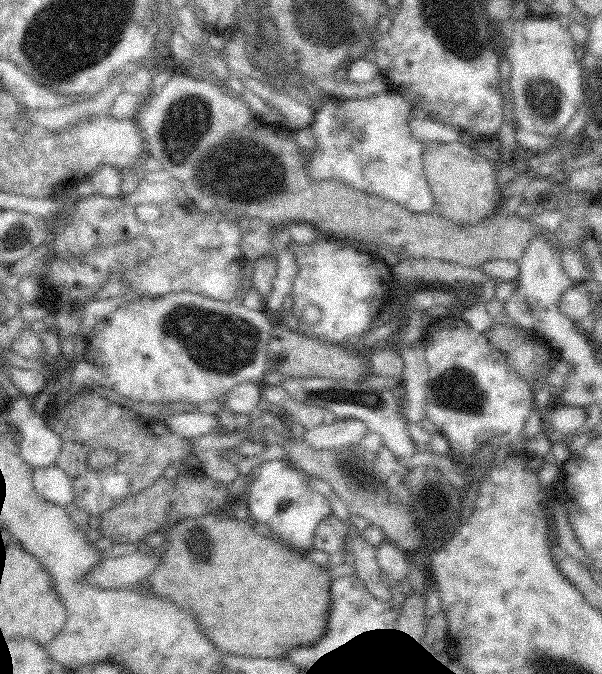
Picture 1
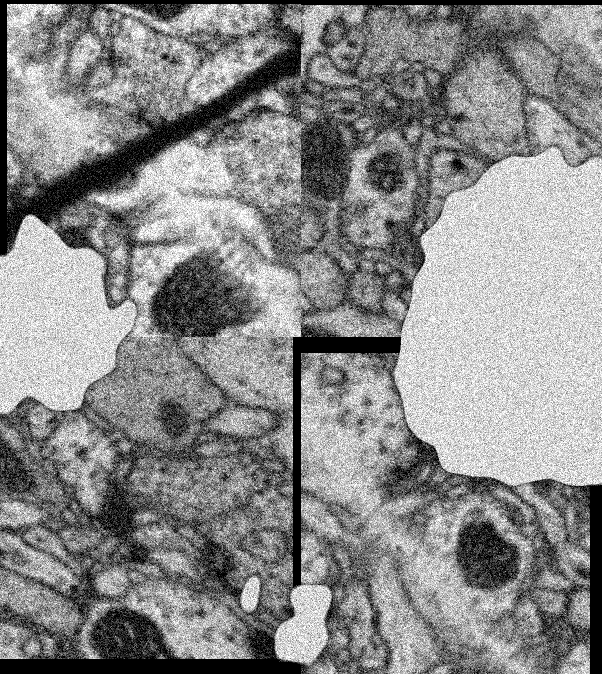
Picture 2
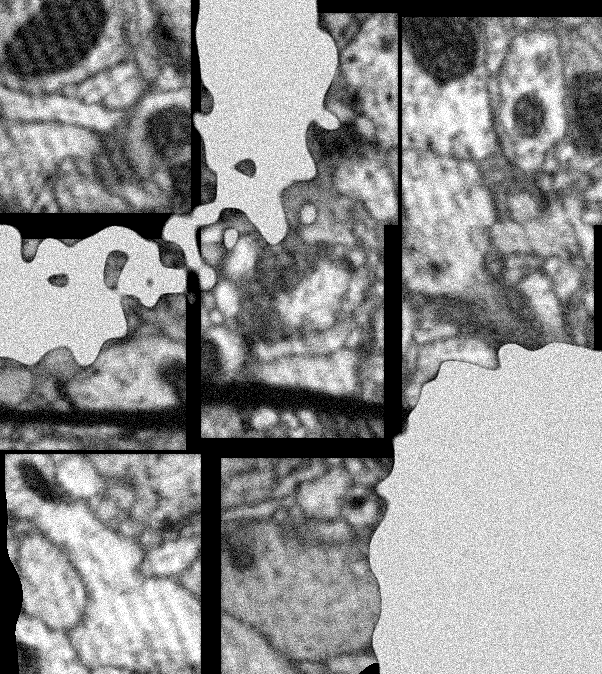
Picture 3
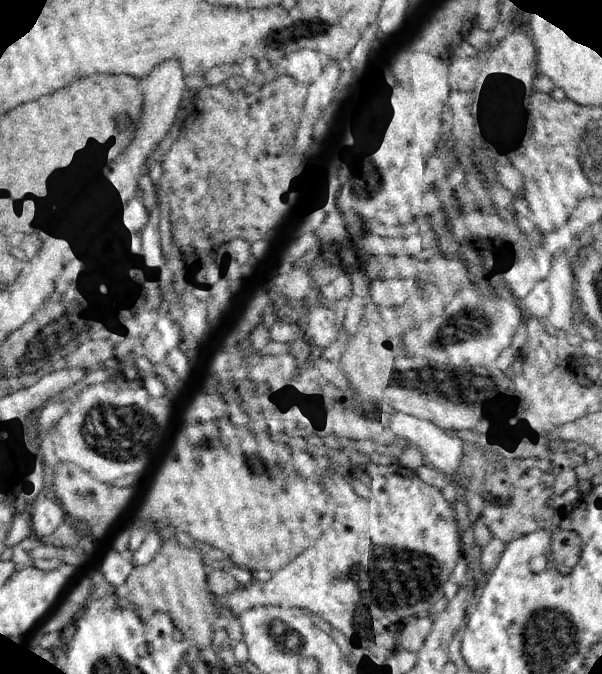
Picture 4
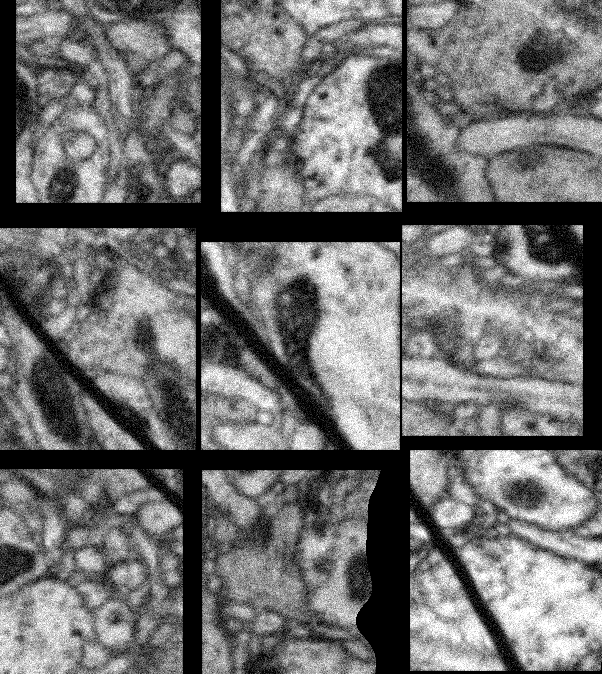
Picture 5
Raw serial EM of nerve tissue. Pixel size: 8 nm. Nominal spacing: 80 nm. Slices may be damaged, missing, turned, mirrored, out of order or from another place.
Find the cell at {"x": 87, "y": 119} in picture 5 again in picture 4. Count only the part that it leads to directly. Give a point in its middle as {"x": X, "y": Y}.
{"x": 275, "y": 639}

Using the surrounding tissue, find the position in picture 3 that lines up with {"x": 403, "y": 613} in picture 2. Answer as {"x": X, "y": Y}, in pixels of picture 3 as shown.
{"x": 544, "y": 331}

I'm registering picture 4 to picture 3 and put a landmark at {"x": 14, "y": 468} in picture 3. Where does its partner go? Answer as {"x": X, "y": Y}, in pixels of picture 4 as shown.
{"x": 341, "y": 15}

